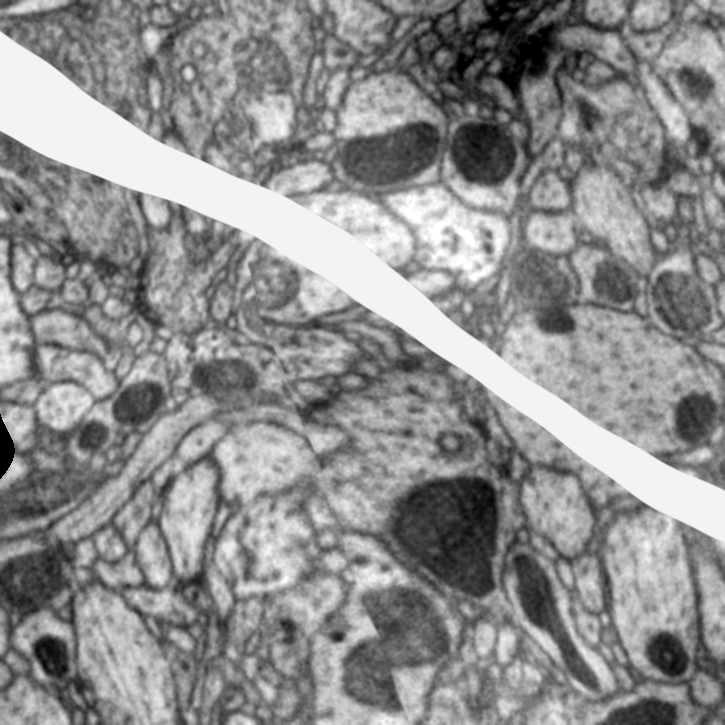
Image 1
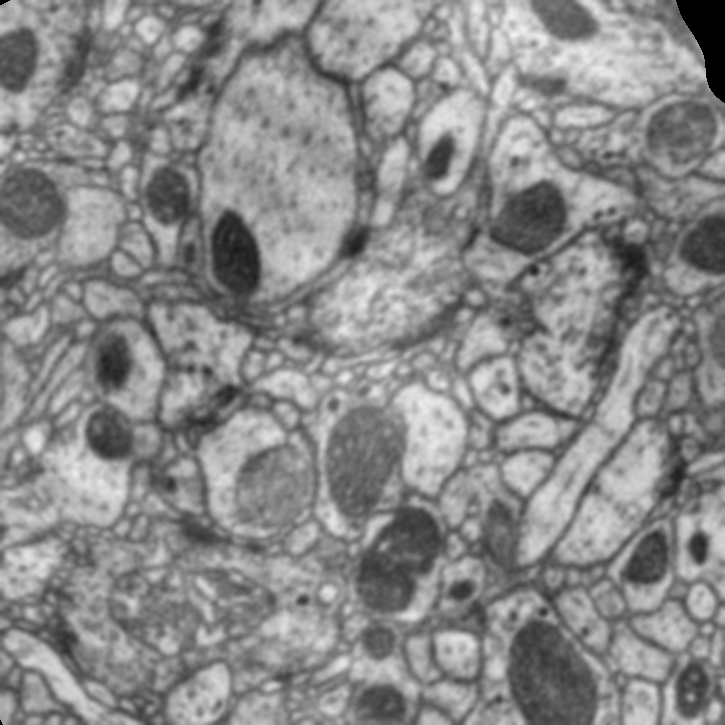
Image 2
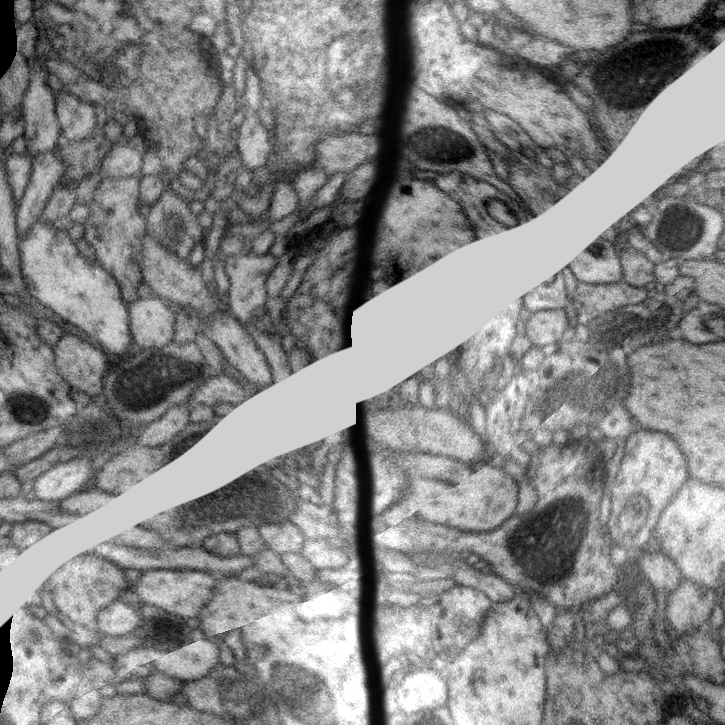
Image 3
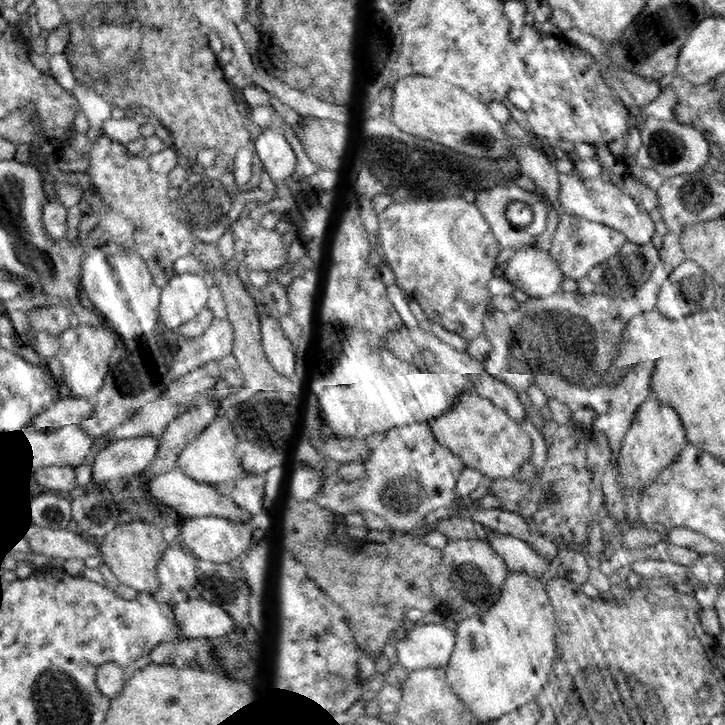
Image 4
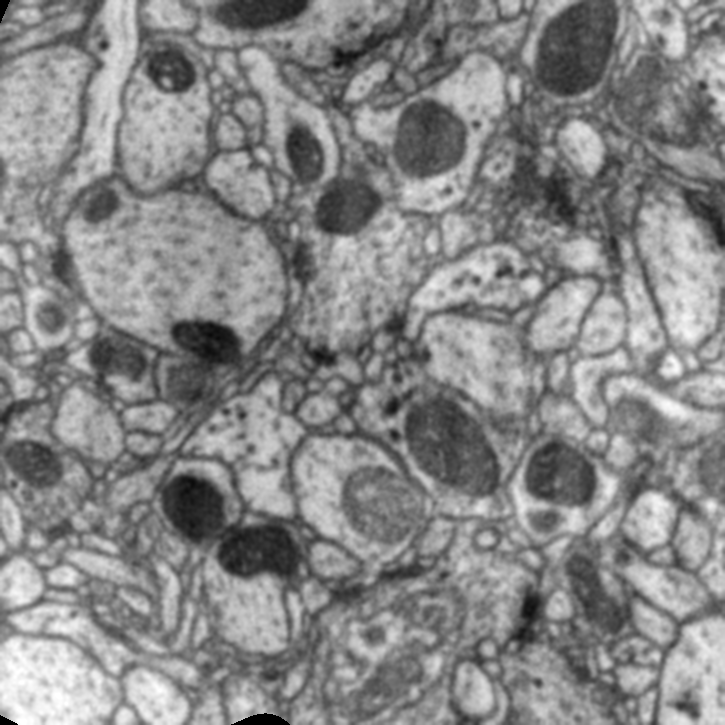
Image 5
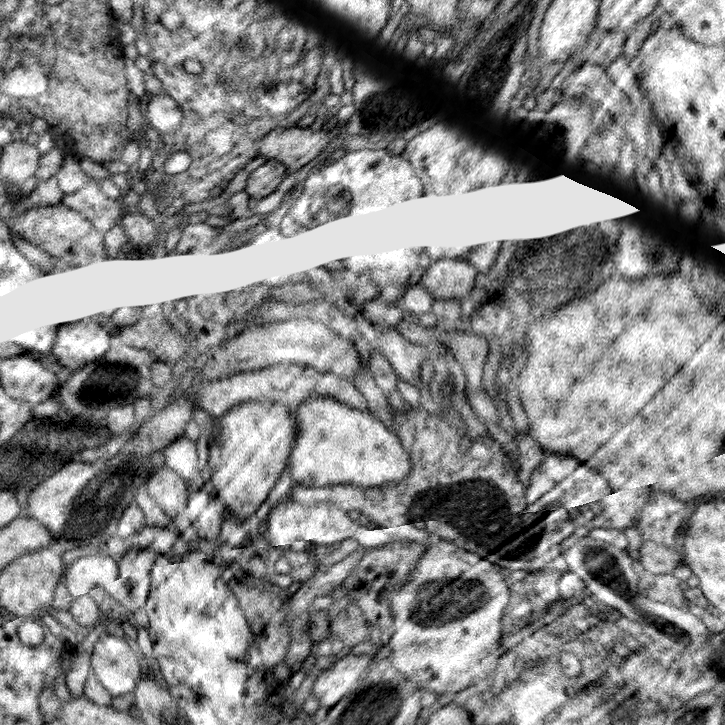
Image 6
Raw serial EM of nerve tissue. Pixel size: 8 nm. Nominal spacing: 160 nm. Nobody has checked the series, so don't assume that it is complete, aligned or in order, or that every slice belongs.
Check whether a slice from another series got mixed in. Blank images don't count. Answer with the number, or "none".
none

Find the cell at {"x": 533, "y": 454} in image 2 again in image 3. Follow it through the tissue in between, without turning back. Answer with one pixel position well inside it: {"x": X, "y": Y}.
{"x": 326, "y": 555}

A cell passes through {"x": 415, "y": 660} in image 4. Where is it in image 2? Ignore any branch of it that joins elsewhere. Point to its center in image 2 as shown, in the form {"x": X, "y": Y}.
{"x": 545, "y": 513}

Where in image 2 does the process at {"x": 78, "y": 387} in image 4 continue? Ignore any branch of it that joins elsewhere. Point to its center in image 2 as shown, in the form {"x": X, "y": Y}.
{"x": 459, "y": 699}

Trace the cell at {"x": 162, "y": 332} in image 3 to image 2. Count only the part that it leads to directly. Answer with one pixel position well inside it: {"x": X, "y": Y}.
{"x": 458, "y": 654}

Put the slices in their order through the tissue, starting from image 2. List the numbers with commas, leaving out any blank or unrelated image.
2, 5, 1, 6, 3, 4

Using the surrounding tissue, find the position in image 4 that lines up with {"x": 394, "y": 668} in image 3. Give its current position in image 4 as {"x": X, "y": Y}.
{"x": 374, "y": 623}

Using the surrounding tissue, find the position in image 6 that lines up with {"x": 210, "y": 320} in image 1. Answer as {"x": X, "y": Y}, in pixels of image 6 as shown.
{"x": 241, "y": 212}

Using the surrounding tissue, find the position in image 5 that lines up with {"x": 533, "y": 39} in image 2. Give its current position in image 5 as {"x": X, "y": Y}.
{"x": 297, "y": 44}

